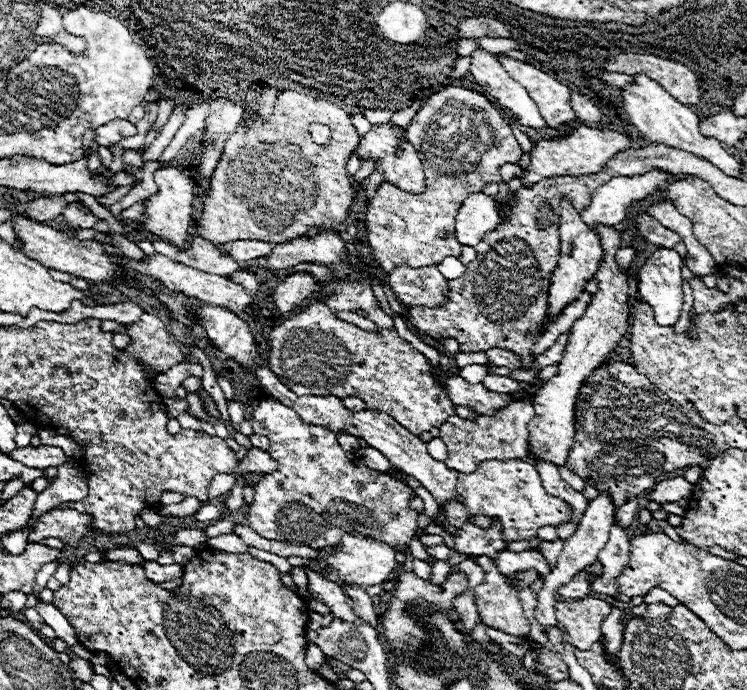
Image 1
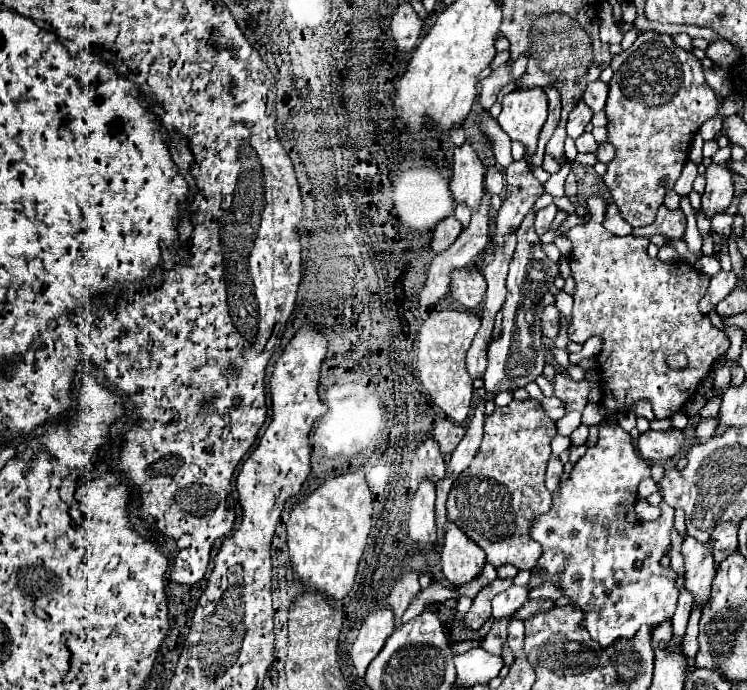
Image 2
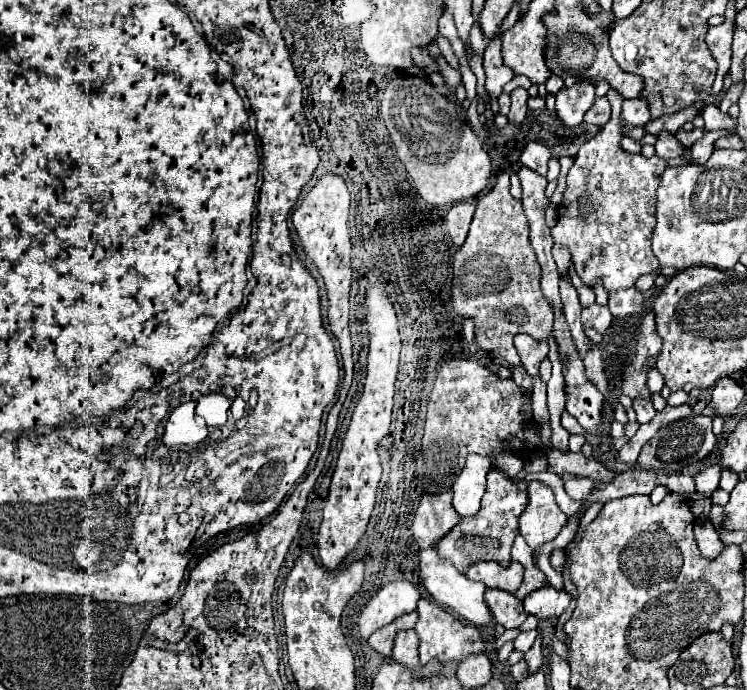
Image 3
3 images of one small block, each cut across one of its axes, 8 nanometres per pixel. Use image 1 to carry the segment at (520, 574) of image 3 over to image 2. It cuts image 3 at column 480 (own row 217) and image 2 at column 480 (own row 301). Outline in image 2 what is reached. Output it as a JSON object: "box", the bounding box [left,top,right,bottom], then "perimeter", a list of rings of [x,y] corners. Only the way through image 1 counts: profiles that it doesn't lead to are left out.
{"box":[442,524,486,586],"perimeter":[[[448,524],[442,546],[444,578],[454,586],[468,584],[482,574],[484,564],[486,564],[484,550],[474,542],[470,542],[470,538],[462,534],[462,530]]]}

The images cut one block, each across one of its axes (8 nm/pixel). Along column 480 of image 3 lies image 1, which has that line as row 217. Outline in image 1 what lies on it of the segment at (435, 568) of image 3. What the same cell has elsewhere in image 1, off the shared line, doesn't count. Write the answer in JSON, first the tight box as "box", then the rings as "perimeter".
{"box":[582,170,670,228],"perimeter":[[[650,170],[642,176],[618,176],[598,188],[592,196],[592,202],[586,210],[582,210],[582,218],[588,226],[594,228],[596,222],[614,226],[628,216],[628,208],[654,194],[658,188],[666,186],[670,174],[664,170]]]}

